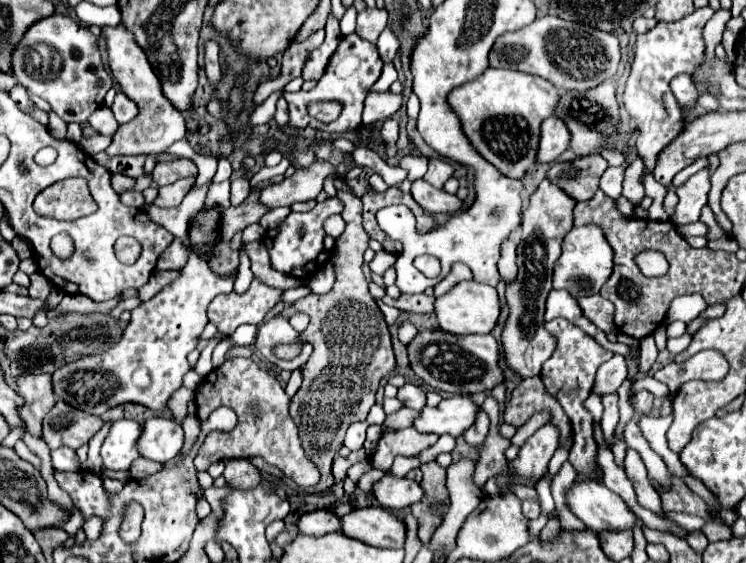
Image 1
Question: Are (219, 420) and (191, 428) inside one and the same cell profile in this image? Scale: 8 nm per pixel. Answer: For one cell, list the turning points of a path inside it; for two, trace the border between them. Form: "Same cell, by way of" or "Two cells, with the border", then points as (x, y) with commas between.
Two cells, with the border (191, 452), (193, 446), (195, 445), (195, 442), (198, 440), (198, 437), (200, 436), (201, 422)

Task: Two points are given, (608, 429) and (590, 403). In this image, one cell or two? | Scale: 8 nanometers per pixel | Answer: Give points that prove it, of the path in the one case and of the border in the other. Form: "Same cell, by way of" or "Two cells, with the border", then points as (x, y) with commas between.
Two cells, with the border (600, 422), (602, 413), (604, 413), (604, 405), (602, 405), (601, 396)

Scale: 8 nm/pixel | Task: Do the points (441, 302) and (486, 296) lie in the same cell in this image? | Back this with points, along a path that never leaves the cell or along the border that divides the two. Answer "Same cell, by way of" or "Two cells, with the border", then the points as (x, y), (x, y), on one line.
Same cell, by way of (466, 302)

